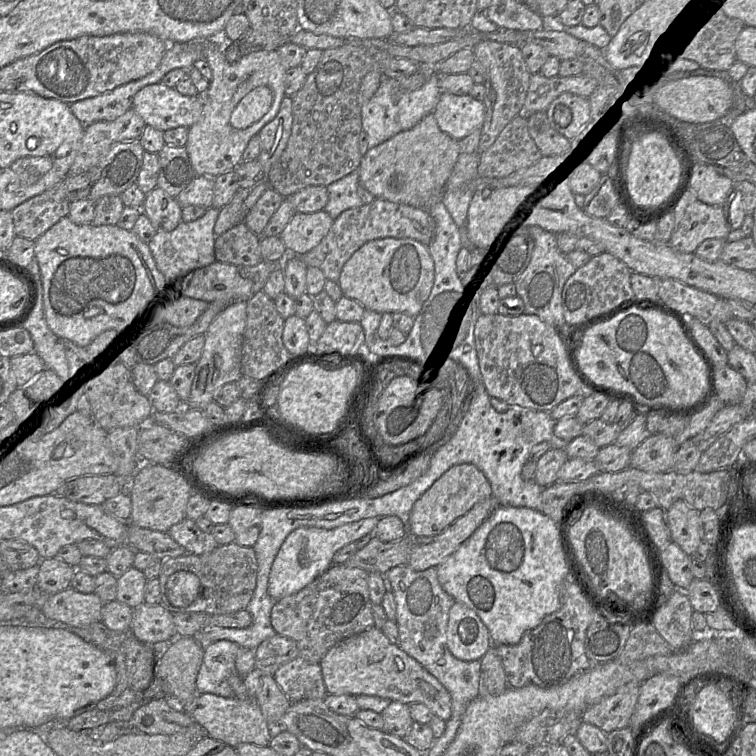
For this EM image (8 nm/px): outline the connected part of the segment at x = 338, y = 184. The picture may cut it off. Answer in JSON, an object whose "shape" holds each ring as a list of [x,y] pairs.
{"shape":[[[358,169],[328,185],[328,202],[324,211],[334,220],[347,209],[362,205],[357,193],[359,185]]]}

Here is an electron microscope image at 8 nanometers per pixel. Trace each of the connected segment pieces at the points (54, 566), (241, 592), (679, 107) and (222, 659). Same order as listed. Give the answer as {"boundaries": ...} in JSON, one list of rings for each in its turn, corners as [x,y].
{"boundaries":[[[[58,558],[42,559],[39,564],[37,587],[55,594],[70,587],[76,568]]],[[[235,541],[219,545],[204,554],[186,553],[169,557],[162,561],[158,580],[160,584],[160,604],[171,613],[204,612],[209,615],[227,614],[246,609],[256,585],[257,560],[253,547],[241,546]]],[[[691,76],[662,86],[656,93],[656,105],[669,115],[689,123],[705,123],[723,117],[732,105],[732,89],[723,79]]],[[[218,640],[204,648],[203,661],[196,678],[198,693],[235,697],[228,678],[237,673],[235,661],[239,649],[237,643],[229,640]]]]}

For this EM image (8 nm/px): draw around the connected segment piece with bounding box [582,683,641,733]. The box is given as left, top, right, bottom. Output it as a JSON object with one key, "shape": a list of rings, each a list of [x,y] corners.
{"shape":[[[628,683],[610,696],[588,707],[582,722],[592,724],[605,733],[628,727],[634,712],[641,683]]]}

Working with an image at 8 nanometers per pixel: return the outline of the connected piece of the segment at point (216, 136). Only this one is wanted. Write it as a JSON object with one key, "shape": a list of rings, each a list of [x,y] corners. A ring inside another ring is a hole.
{"shape":[[[223,33],[218,39],[203,41],[202,59],[208,62],[212,70],[212,79],[203,95],[203,109],[197,122],[188,128],[186,149],[193,171],[196,175],[215,178],[235,168],[242,162],[242,155],[250,139],[280,110],[285,96],[285,79],[287,69],[283,66],[276,50],[263,50],[242,56],[237,62],[229,63],[224,55]],[[266,86],[273,93],[273,102],[269,111],[257,122],[245,129],[235,129],[230,124],[230,117],[238,102],[254,88]]]}

